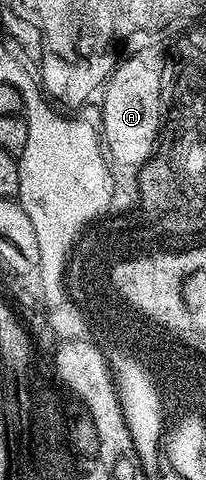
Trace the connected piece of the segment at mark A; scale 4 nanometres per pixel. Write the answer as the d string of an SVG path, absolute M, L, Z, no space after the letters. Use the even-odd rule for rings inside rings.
M147 48L131 60L131 64L119 64L114 67L114 72L106 82L101 97L103 104L101 106L101 118L99 122L102 127L102 139L104 145L111 145L115 158L111 158L105 153L101 162L104 162L105 174L109 181L109 200L105 208L99 212L101 218L111 218L128 213L140 199L139 183L140 174L144 169L148 159L153 154L159 139L159 133L156 132L157 126L157 96L159 96L159 77L154 71L159 68L159 64L164 62L165 58L156 54L155 48Z

